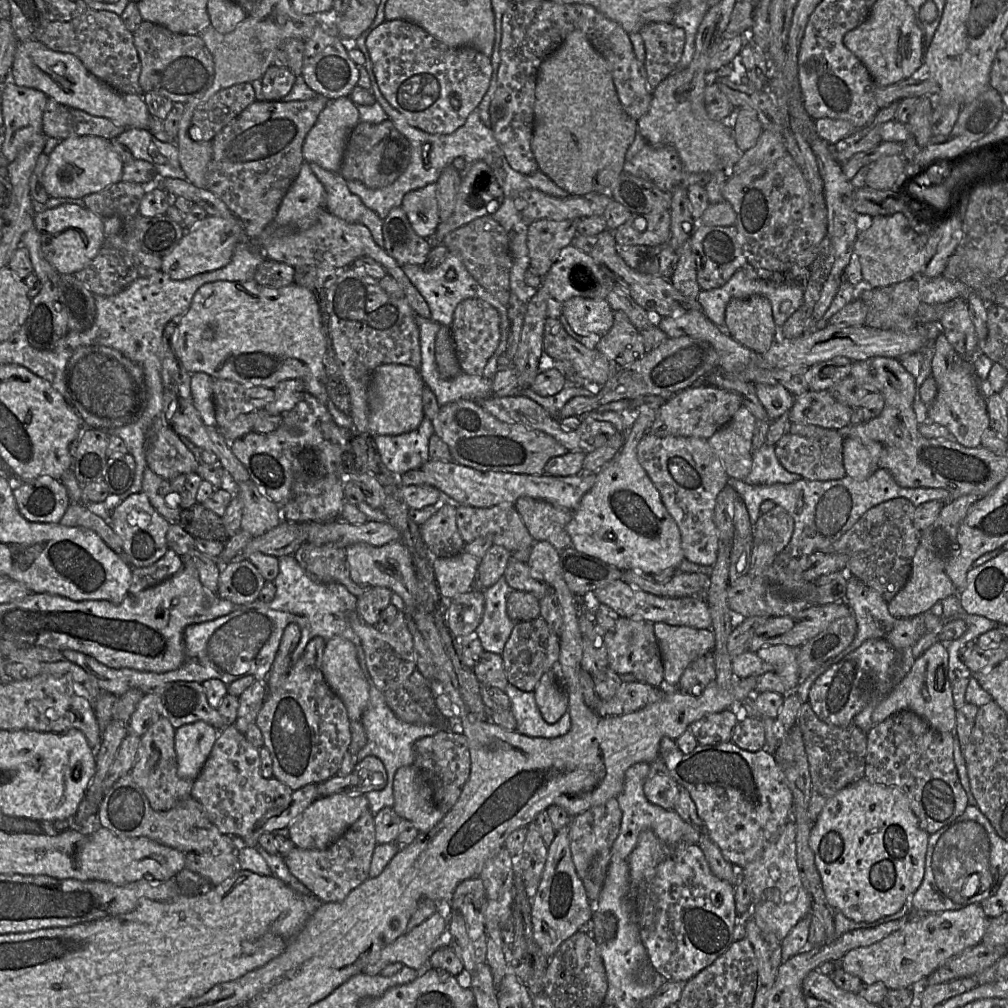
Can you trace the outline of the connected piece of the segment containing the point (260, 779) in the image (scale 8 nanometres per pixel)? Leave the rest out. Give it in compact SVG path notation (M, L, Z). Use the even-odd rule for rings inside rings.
M235 725L224 727L219 731L208 759L199 776L194 780L191 795L202 805L208 819L221 833L243 840L268 811L289 803L293 791L275 777L264 778L260 766L260 749L253 746Z

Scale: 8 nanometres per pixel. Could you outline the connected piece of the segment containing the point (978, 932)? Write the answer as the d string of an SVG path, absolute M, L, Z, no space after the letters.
M978 903L959 910L926 914L870 946L848 951L839 965L867 984L883 983L888 989L921 987L925 979L947 960L980 944L988 922L989 917Z

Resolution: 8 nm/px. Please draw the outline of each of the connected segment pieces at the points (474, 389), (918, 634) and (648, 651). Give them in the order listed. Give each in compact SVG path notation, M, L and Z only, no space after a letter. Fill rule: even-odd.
M415 315L419 327L421 367L420 376L437 398L440 407L461 399L480 402L492 396L492 380L484 376L460 373L451 378L443 378L437 369L435 361L435 339L442 326L440 323Z
M850 574L847 581L845 601L850 607L856 623L857 632L853 642L842 652L842 658L857 649L868 639L884 639L896 651L897 659L893 667L893 687L898 684L910 671L916 659L913 657L913 645L927 633L927 629L922 616L912 618L895 618L887 607L887 602L882 596L865 585L860 579Z
M616 617L614 631L606 631L605 644L610 669L618 675L632 674L637 682L662 688L664 682L663 662L654 633L653 622L643 619Z

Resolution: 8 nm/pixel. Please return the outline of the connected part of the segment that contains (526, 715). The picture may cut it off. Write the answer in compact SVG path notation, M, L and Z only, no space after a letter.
M508 683L505 688L516 720L516 731L529 737L555 738L566 734L571 727L568 711L553 724L547 723L535 702L533 692L525 692Z

